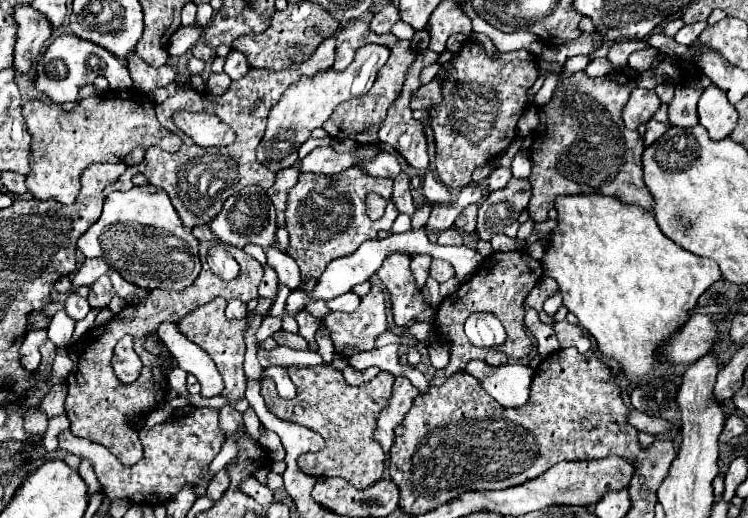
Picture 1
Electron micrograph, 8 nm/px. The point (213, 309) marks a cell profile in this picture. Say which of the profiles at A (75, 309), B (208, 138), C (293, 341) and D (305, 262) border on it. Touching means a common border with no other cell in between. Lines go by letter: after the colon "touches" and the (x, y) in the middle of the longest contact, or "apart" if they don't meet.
A: apart
B: apart
C: apart
D: apart

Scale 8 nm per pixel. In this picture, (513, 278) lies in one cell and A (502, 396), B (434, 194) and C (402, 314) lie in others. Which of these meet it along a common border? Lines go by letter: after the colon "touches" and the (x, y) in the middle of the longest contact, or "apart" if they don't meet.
A: touches (473, 359)
B: apart
C: touches (435, 314)

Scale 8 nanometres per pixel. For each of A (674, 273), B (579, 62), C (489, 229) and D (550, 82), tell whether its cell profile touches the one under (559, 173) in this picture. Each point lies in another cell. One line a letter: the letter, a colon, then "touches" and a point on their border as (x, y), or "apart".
A: touches (605, 195)
B: touches (572, 75)
C: touches (531, 192)
D: touches (552, 94)

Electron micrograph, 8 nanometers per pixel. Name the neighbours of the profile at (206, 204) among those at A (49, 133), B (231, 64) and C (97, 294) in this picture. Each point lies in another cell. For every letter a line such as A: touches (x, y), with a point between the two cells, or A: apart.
A: touches (167, 130)
B: touches (242, 77)
C: apart

